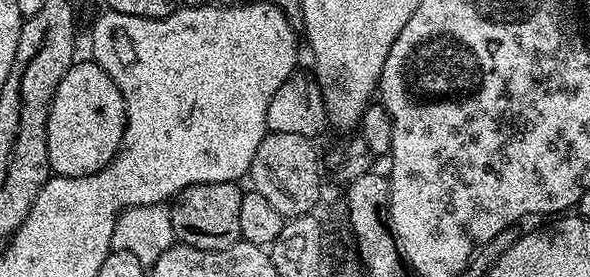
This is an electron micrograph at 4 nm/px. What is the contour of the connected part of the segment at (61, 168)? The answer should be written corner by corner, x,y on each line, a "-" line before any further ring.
93,60
76,61
61,76
47,117
51,174
76,178
105,169
119,151
127,127
125,100
113,80

